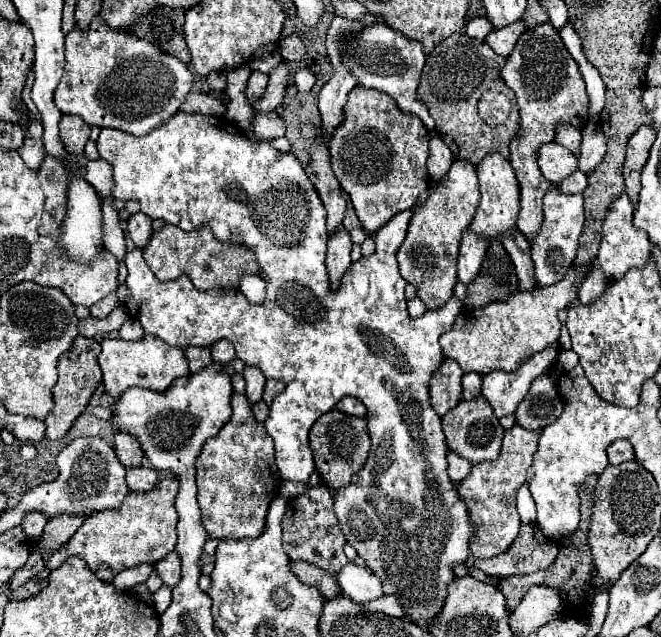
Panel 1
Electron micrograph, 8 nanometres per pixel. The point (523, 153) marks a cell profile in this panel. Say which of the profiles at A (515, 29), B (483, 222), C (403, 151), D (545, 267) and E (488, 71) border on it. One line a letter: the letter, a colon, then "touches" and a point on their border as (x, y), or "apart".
A: touches (515, 43)
B: touches (519, 190)
C: apart
D: touches (542, 213)
E: touches (515, 102)

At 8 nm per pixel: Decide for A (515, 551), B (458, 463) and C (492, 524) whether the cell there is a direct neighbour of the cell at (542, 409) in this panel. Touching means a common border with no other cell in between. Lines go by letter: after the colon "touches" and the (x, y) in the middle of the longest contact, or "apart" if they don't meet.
A: apart
B: apart
C: touches (527, 428)

